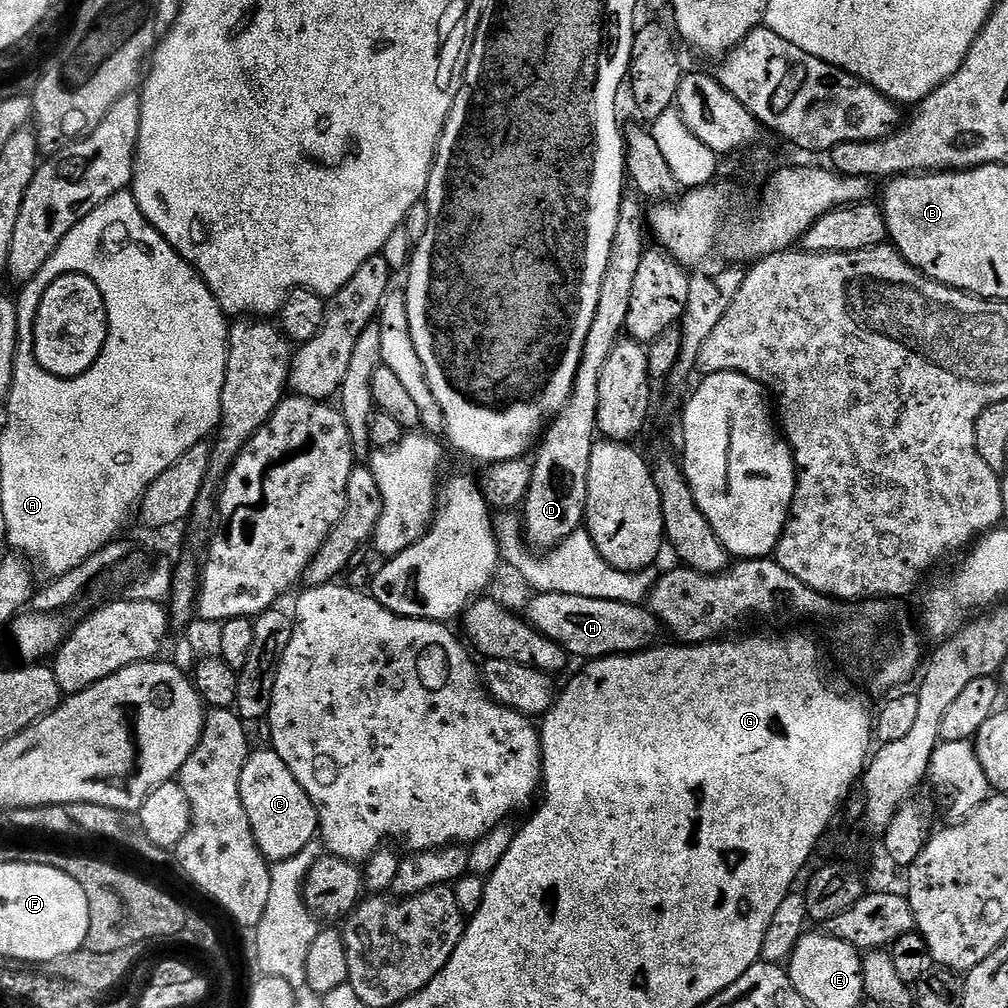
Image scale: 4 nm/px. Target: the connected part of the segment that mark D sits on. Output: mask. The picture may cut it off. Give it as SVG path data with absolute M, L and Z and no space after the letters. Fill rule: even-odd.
M625 195L618 214L618 230L614 230L614 242L610 246L610 258L606 261L606 274L602 274L602 290L598 290L598 308L594 310L590 332L586 334L572 393L566 406L562 406L560 413L544 429L534 448L532 477L522 505L522 531L532 550L556 547L585 523L588 463L590 450L598 436L598 382L602 366L606 366L606 358L610 358L622 338L626 310L630 308L630 294L634 290L634 277L638 275L638 265L646 251L646 208L639 202L635 195Z

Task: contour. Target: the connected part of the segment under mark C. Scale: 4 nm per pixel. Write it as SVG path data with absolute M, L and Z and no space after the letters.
M253 751L249 755L246 766L242 766L240 793L246 818L250 818L250 830L254 830L254 842L258 842L258 850L268 861L294 858L294 854L317 839L320 819L314 802L310 802L306 790L298 786L298 778L290 774L290 766L276 752Z

